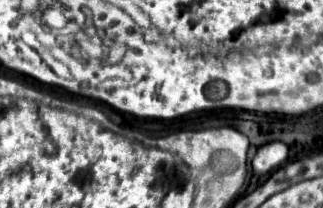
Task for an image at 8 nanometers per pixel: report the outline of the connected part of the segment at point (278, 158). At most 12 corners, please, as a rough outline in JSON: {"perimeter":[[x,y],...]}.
{"perimeter":[[270,141],[252,159],[254,173],[264,175],[282,167],[288,145]]}

